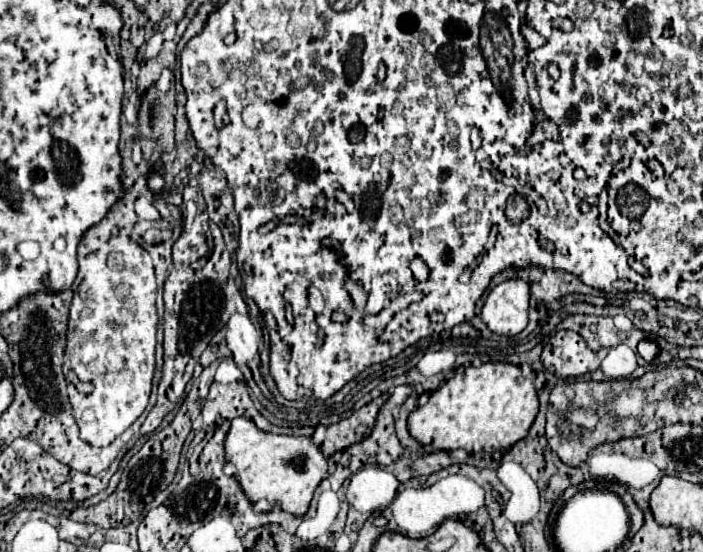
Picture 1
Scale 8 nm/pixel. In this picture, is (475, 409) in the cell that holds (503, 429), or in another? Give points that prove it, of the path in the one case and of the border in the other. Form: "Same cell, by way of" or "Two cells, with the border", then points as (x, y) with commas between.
Same cell, by way of (487, 424)

